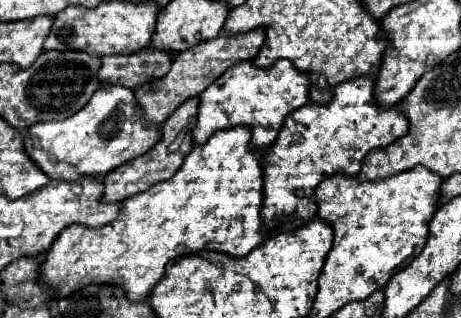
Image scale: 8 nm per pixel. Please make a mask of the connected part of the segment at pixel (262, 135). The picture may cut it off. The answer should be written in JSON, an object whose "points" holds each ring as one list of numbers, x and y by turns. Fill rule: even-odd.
{"points":[[280,59,270,69,256,69,252,61,242,61,198,95,198,121,192,129,192,141,204,145,214,131,242,125,252,131,250,149,266,149,276,141,286,115,306,105,306,101,308,75,296,71,290,61]]}

